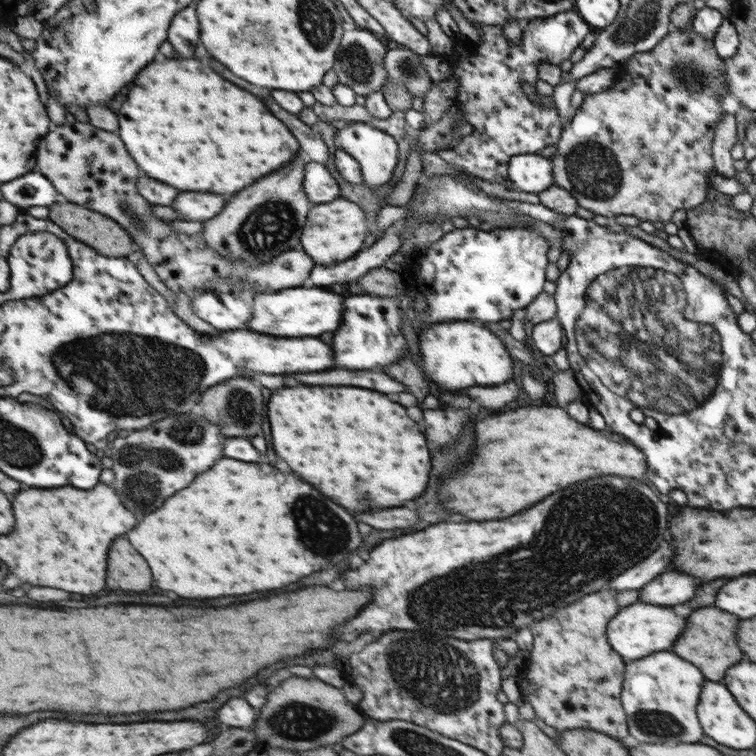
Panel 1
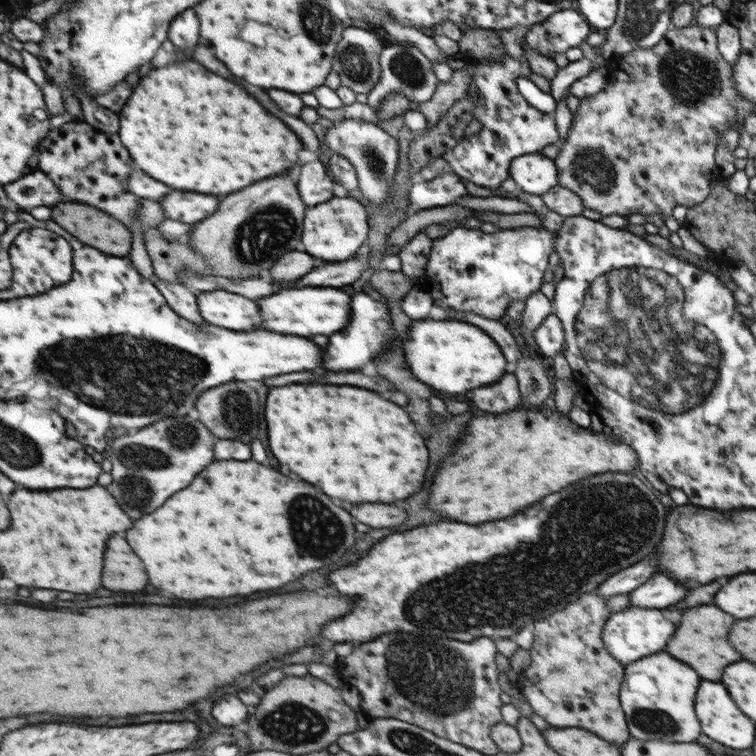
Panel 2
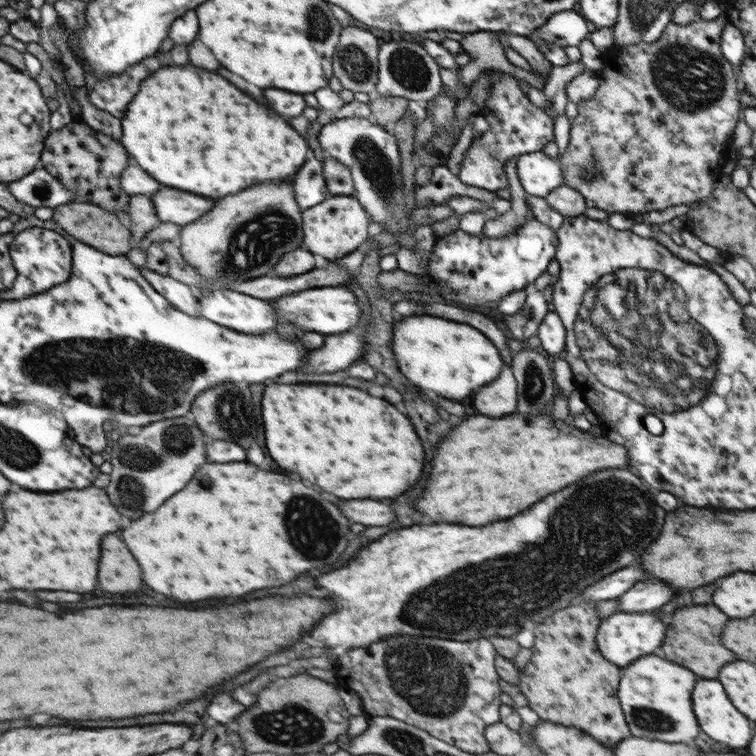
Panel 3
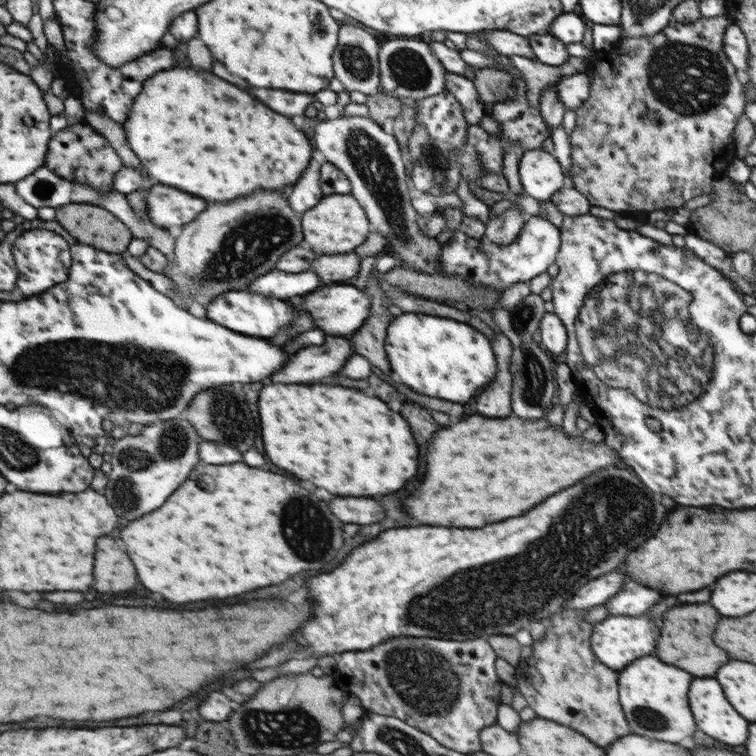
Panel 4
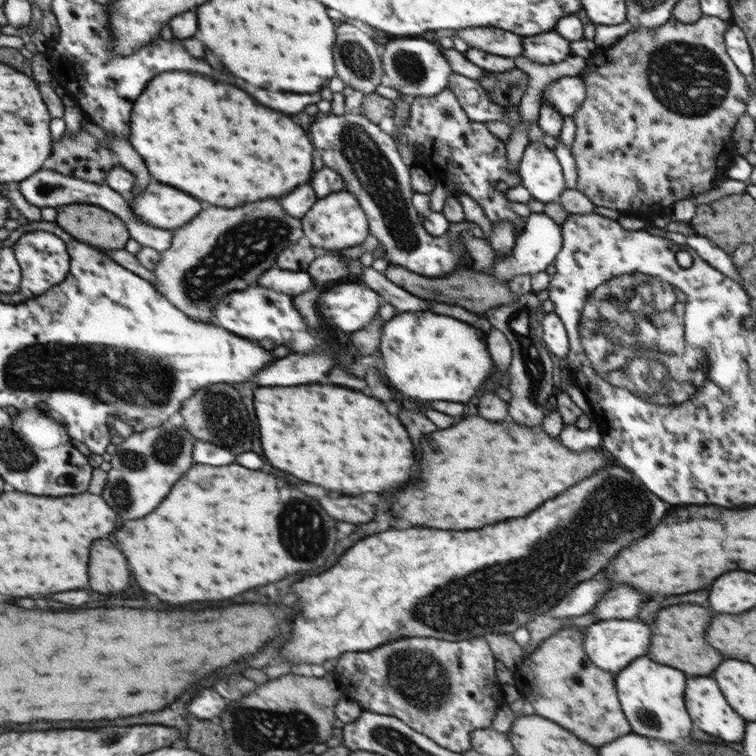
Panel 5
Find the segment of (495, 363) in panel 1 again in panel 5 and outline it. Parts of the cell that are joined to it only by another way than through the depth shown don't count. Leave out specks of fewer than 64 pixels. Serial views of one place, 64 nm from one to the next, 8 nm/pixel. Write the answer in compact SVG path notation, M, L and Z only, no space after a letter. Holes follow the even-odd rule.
M431 311L396 312L382 325L379 350L389 386L419 404L429 400L467 403L493 367L479 330Z

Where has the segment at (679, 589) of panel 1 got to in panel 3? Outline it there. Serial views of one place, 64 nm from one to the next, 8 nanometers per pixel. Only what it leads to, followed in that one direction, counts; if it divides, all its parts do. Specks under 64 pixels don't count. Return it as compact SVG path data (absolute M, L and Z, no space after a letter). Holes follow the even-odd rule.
M645 580L643 584L641 582L635 582L629 590L626 590L618 596L619 601L619 612L647 612L651 610L655 610L655 608L659 608L663 602L669 602L671 600L671 596L675 596L675 592L665 584L665 582L657 582L657 580Z

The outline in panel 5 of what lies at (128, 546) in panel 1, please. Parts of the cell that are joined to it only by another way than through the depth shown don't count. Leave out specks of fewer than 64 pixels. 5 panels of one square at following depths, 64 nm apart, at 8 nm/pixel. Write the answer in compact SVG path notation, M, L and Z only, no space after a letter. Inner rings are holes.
M97 540L91 548L91 588L101 594L121 592L131 584L131 566L119 546L111 540Z

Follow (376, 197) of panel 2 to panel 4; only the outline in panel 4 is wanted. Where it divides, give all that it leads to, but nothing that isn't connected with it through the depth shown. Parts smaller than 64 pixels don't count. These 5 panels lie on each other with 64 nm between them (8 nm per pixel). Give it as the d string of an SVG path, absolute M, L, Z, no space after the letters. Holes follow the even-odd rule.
M339 116L335 119L325 119L319 122L315 128L315 146L320 150L325 159L335 164L341 172L347 177L350 182L350 195L354 197L359 204L366 209L366 216L373 226L373 232L381 234L385 237L386 248L391 247L389 254L395 257L401 266L407 269L417 271L418 273L439 274L438 260L441 252L442 243L439 243L435 237L423 236L417 230L415 224L415 210L409 204L409 192L407 192L407 176L403 170L401 162L401 154L397 148L397 142L393 136L385 134L376 121L372 121L368 117L363 116Z

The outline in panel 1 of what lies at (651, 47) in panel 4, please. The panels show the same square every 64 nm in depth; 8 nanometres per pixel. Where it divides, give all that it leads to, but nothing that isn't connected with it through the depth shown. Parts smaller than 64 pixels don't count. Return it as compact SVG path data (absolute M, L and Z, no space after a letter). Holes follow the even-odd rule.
M686 27L683 30L665 35L653 49L632 54L622 65L618 66L617 72L619 72L619 80L616 80L617 83L612 88L595 95L585 95L582 103L575 108L575 114L568 122L564 123L560 132L561 138L554 145L556 152L549 158L553 162L553 181L559 188L571 194L578 206L589 210L594 215L600 214L612 219L618 214L629 214L629 216L638 217L640 221L660 226L670 220L675 220L675 212L679 212L679 208L691 209L695 205L705 202L712 189L708 175L709 169L712 167L709 128L713 128L713 124L720 119L723 112L721 102L716 99L716 96L723 91L728 92L725 65L721 64L721 58L715 54L713 39L705 41ZM671 50L673 50L673 80L677 84L687 84L687 86L671 86Z

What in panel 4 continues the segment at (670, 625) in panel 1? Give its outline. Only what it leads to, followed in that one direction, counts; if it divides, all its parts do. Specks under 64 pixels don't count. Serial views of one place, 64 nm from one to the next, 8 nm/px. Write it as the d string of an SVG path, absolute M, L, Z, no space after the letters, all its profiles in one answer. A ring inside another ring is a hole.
M607 615L599 621L599 628L595 628L595 656L608 667L619 672L639 656L652 654L655 648L655 638L659 636L659 628L647 616Z

